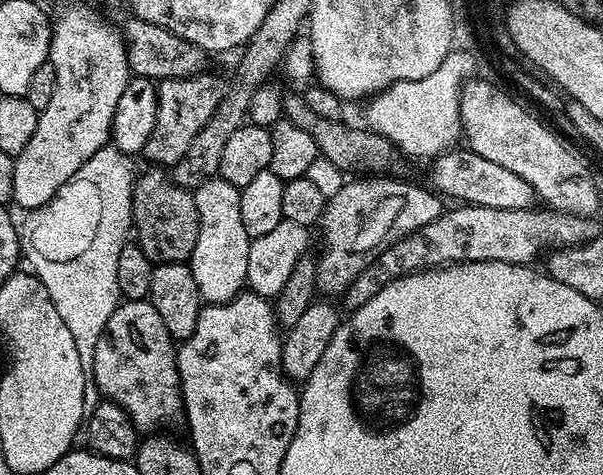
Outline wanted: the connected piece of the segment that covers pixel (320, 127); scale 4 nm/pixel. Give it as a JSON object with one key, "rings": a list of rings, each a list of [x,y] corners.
{"rings":[[[303,94],[284,96],[283,118],[289,119],[298,129],[303,129],[305,133],[310,133],[314,137],[314,145],[318,145],[320,155],[328,158],[336,167],[341,167],[344,171],[356,171],[361,167],[364,173],[388,173],[398,160],[396,146],[386,137],[382,137],[376,131],[361,129],[356,127],[343,127],[343,122],[326,117],[318,117],[310,105],[306,105]]]}

